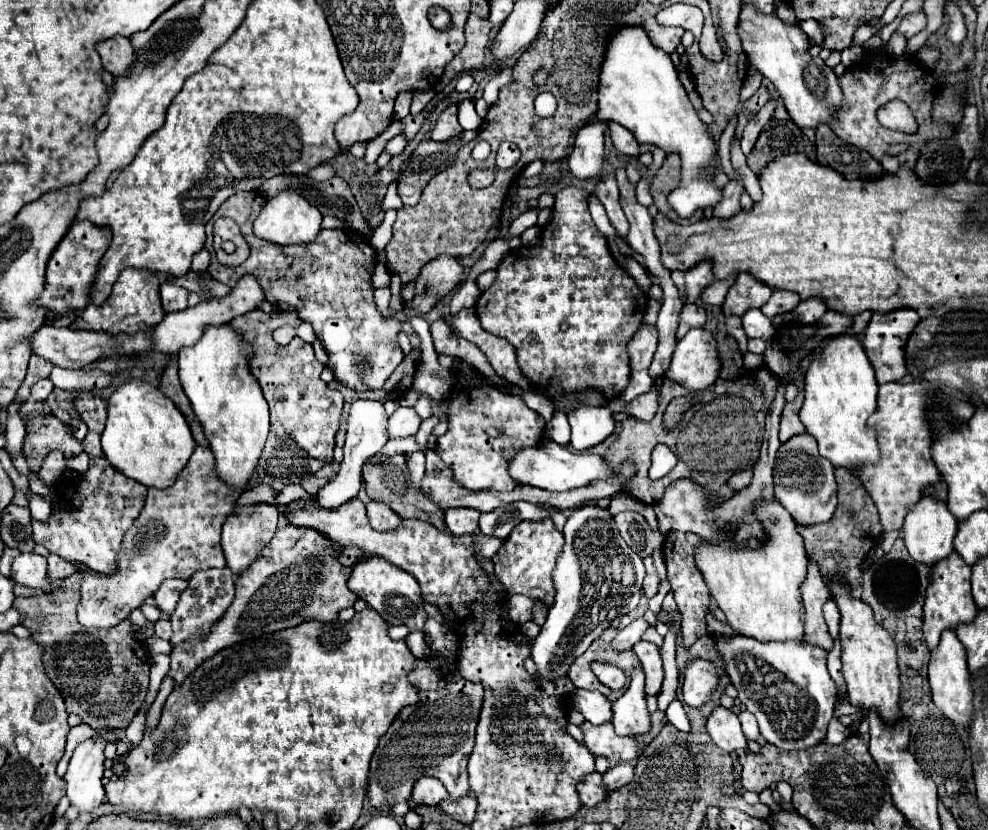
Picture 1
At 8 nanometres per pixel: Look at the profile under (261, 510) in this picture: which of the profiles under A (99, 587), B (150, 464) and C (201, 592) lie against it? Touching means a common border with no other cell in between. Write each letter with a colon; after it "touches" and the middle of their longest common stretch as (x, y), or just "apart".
A: touches (221, 535)
B: apart
C: touches (230, 570)

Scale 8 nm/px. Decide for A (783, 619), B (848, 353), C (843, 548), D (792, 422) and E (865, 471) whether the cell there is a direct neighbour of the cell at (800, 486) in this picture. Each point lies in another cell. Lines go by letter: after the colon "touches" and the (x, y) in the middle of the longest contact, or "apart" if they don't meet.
A: touches (785, 509)
B: touches (818, 449)
C: touches (816, 524)
D: touches (793, 436)
E: apart

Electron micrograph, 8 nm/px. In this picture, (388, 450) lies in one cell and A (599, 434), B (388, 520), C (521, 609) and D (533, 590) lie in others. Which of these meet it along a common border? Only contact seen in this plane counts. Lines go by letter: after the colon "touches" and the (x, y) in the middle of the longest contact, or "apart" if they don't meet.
A: apart
B: apart
C: apart
D: apart

